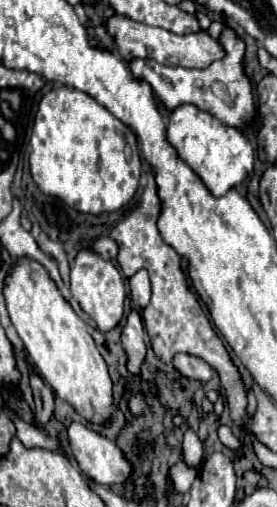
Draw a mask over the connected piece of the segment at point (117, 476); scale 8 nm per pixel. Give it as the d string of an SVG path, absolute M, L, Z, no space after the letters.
M82 423L68 425L68 441L80 471L100 485L122 485L130 477L130 463L114 441Z

